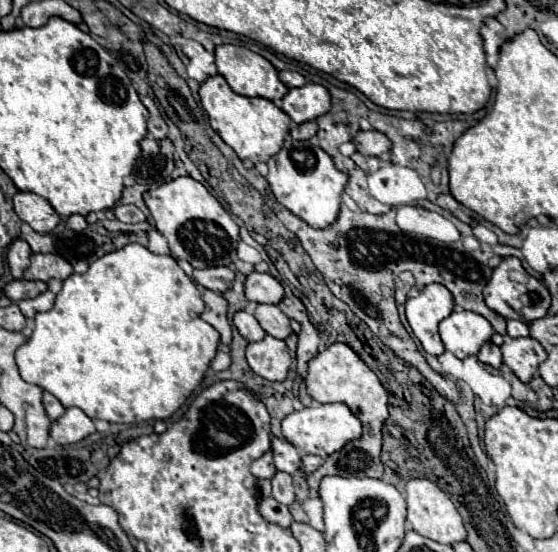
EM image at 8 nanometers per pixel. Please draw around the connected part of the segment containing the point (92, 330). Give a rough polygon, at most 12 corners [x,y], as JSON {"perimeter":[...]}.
{"perimeter":[[172,255],[64,279],[24,381],[90,419],[168,419],[218,351]]}

